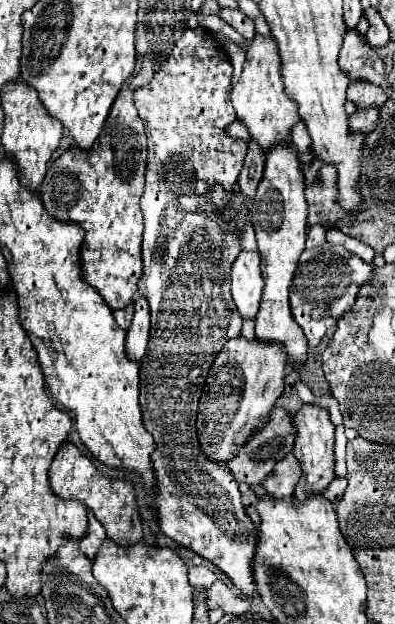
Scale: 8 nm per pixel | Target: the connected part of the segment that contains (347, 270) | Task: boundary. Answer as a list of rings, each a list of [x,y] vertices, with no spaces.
[[[323,243],[321,247],[305,249],[301,253],[301,259],[291,283],[289,301],[291,301],[291,313],[299,323],[299,327],[303,329],[311,349],[317,347],[323,335],[337,325],[337,321],[343,317],[343,313],[347,313],[347,309],[351,309],[351,305],[355,303],[359,285],[367,281],[367,277],[371,277],[371,267],[373,265],[367,265],[365,261],[361,261],[357,255],[343,249],[341,245],[337,249],[331,243]]]

